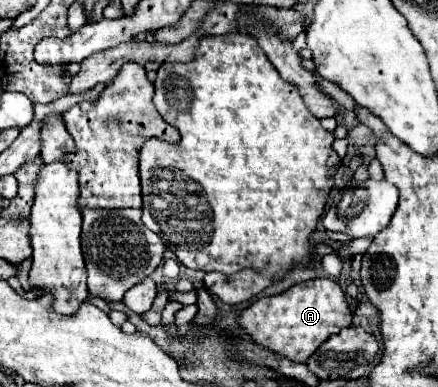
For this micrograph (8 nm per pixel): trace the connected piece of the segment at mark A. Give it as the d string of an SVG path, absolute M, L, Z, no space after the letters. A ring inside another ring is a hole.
M327 277L297 283L279 295L261 297L239 317L239 325L255 339L255 343L283 353L295 363L305 363L323 341L351 323L353 313L343 289L337 281Z

